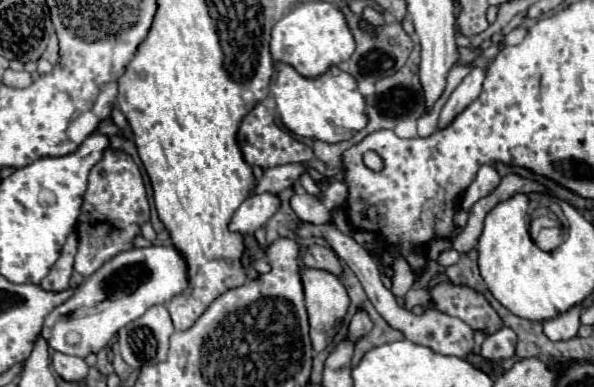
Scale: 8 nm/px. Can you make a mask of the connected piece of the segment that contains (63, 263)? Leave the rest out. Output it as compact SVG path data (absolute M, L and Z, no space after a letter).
M71 233L67 237L67 243L63 247L63 253L59 257L59 261L53 265L51 273L39 283L41 289L45 291L53 291L53 293L61 293L69 289L69 279L73 273L73 259L77 253L77 235Z

